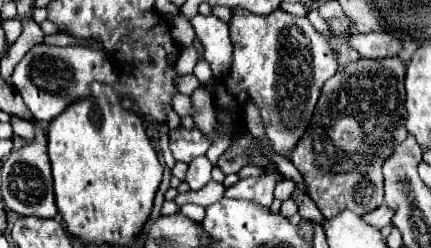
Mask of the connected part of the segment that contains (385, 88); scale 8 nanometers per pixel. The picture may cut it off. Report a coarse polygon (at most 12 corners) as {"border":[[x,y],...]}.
{"border":[[399,56],[321,88],[289,152],[325,218],[383,204],[405,130]]}

